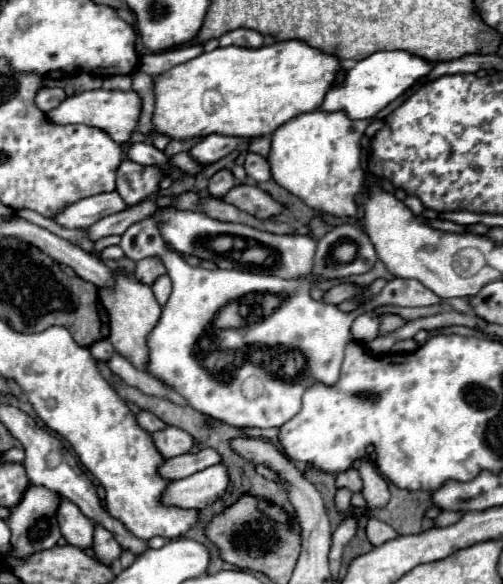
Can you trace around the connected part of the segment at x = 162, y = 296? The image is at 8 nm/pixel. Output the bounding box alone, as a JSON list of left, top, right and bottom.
[151,276,171,306]

